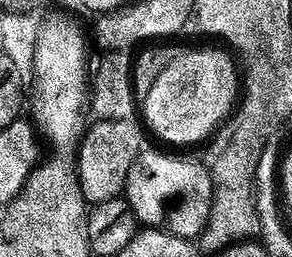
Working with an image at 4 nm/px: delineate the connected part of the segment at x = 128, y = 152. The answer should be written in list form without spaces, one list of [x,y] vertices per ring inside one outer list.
[[[136,118],[127,120],[96,120],[94,127],[84,132],[79,140],[81,148],[77,151],[77,180],[83,189],[86,204],[102,203],[122,198],[127,181],[127,173],[131,173],[131,165],[135,165],[137,156],[143,150],[141,131],[143,127]]]

